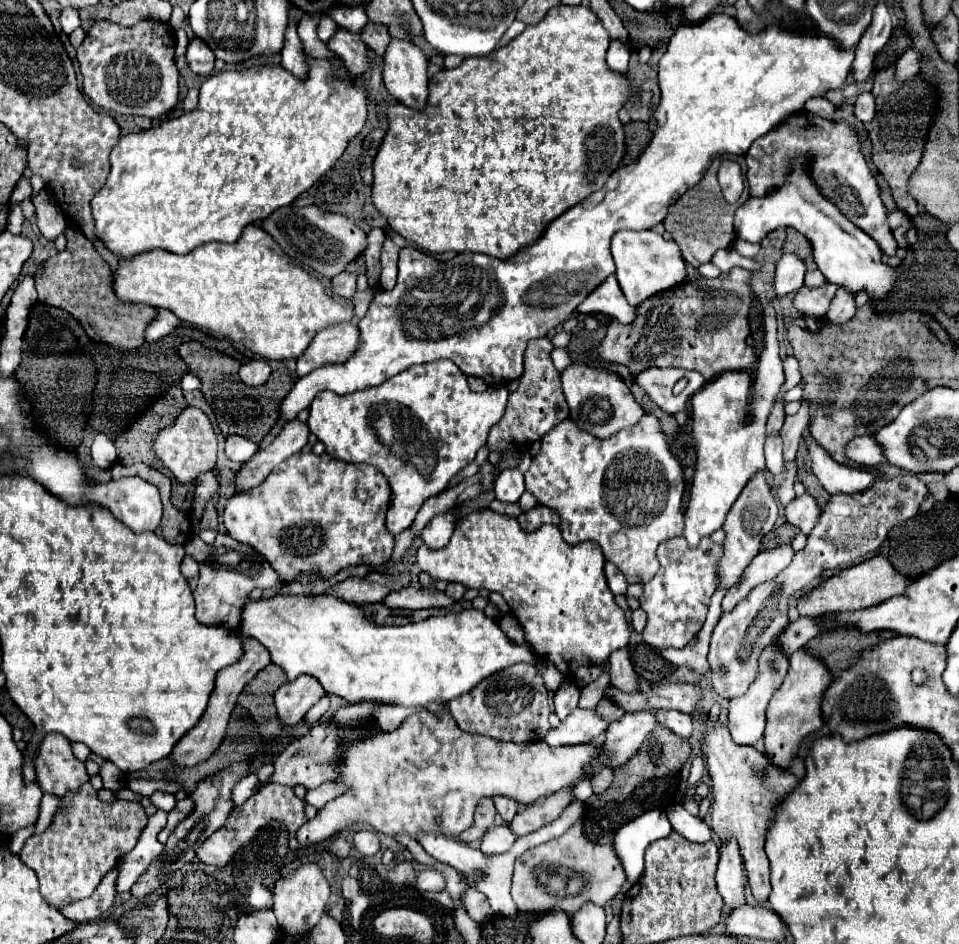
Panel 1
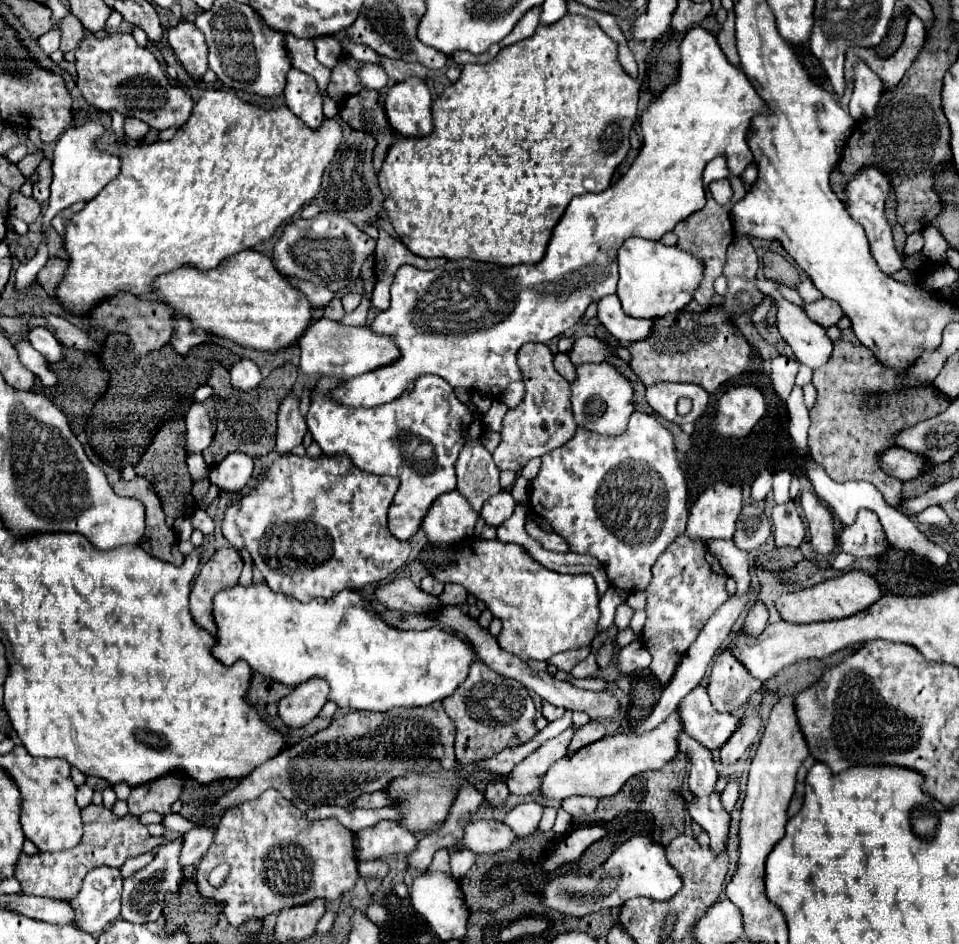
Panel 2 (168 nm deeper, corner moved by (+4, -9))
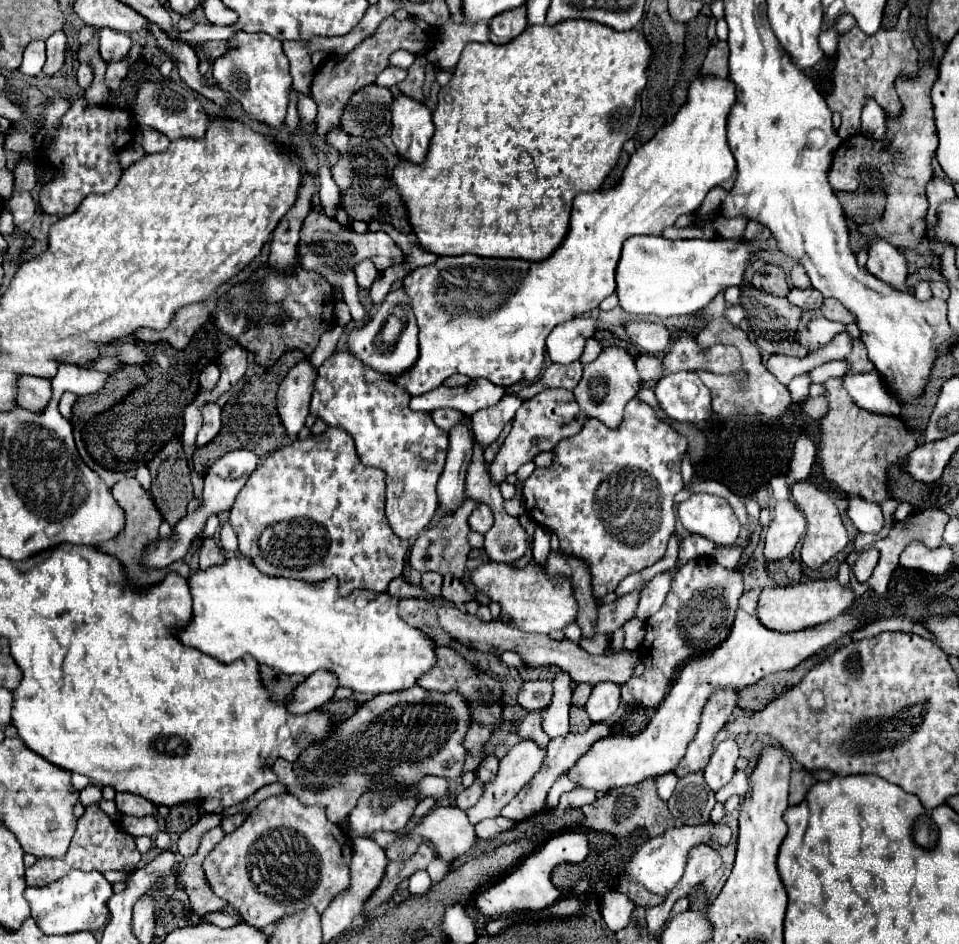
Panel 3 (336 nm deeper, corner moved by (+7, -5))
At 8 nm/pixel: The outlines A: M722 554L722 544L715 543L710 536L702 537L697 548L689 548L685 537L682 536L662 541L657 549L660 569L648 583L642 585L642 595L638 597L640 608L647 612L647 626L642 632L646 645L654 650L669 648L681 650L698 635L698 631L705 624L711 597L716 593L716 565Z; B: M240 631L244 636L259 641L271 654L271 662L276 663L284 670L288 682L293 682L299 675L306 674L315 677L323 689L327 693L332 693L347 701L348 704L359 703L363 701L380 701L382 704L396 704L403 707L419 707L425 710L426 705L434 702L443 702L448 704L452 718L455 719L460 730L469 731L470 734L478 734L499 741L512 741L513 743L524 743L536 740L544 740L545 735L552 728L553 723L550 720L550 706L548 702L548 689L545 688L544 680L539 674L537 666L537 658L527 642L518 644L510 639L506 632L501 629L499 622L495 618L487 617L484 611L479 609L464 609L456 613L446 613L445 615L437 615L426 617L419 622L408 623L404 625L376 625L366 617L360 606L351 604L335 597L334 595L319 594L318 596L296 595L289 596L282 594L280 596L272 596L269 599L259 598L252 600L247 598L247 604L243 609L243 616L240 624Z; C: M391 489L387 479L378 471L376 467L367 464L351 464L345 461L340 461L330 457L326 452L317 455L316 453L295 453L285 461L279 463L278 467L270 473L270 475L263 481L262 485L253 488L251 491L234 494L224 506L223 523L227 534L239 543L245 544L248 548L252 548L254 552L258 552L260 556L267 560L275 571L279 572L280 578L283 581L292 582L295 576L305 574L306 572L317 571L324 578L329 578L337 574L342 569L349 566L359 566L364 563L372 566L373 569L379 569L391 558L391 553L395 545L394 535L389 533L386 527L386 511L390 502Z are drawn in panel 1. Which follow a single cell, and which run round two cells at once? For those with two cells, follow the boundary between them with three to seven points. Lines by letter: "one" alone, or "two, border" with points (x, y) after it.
A: one
B: two, border (536, 663), (516, 662), (510, 664), (487, 676), (469, 691), (453, 698), (448, 704)
C: one

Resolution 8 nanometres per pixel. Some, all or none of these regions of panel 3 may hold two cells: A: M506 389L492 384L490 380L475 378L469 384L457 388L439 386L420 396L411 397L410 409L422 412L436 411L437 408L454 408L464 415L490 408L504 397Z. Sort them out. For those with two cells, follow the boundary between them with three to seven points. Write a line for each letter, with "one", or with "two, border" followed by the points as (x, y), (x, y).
A: one

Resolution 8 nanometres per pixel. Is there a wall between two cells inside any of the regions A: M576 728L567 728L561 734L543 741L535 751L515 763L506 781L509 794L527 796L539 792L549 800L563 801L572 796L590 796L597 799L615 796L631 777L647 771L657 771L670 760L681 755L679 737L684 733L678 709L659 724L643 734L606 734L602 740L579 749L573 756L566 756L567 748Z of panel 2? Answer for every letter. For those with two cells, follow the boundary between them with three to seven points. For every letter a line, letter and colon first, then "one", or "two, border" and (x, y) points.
A: two, border (565, 755), (557, 759), (547, 769), (539, 783), (539, 791)

